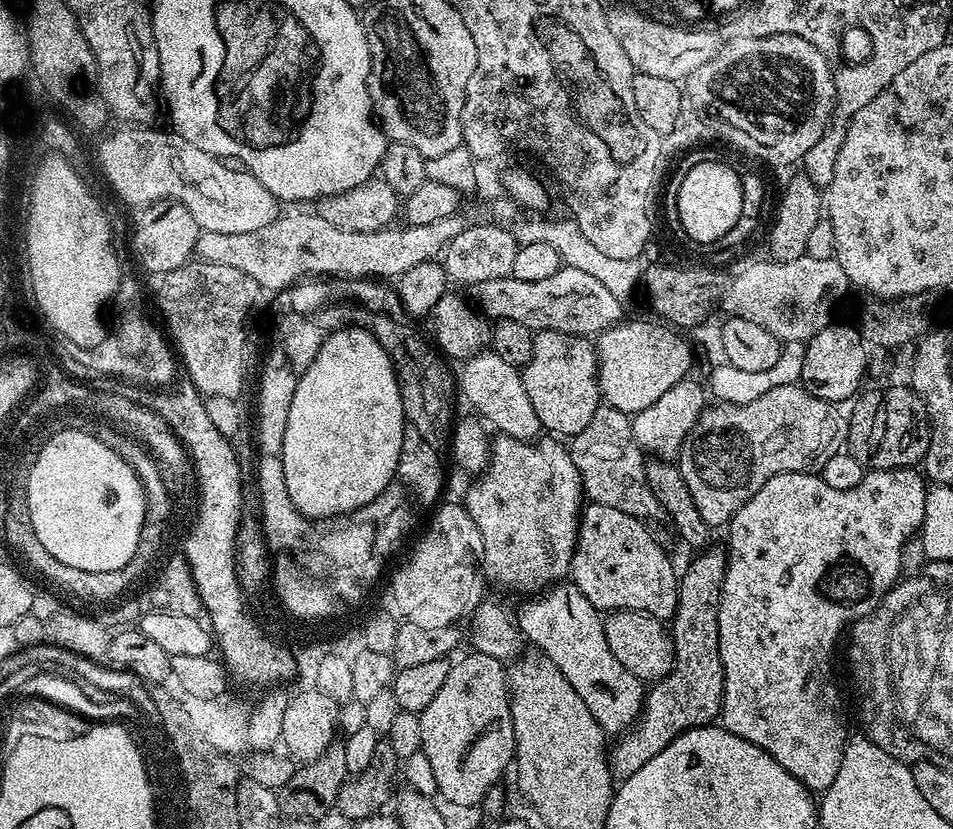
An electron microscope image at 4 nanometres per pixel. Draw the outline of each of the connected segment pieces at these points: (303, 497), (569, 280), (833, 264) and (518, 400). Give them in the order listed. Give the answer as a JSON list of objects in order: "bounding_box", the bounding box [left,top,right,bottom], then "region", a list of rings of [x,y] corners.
[{"bounding_box":[281,327,406,521],"region":[[[342,327],[324,339],[314,362],[299,373],[286,419],[281,452],[285,466],[282,488],[290,494],[292,505],[311,521],[347,516],[374,502],[397,479],[398,454],[402,454],[406,421],[396,367],[371,330],[356,327]]]},{"bounding_box":[466,266,625,337],"region":[[[562,266],[558,274],[542,278],[539,282],[522,282],[512,275],[489,278],[486,282],[467,285],[466,296],[489,321],[509,320],[531,328],[533,333],[554,330],[571,336],[595,337],[607,328],[613,328],[625,319],[625,305],[598,278],[577,268]]]},{"bounding_box":[719,254,850,343],"region":[[[807,254],[797,260],[763,259],[746,265],[733,280],[731,277],[727,281],[719,303],[719,307],[724,308],[725,317],[737,316],[746,318],[746,322],[755,322],[757,326],[762,326],[762,330],[774,334],[774,338],[778,338],[783,343],[807,342],[810,338],[814,338],[814,334],[818,334],[818,330],[833,323],[835,316],[832,315],[835,314],[840,299],[850,291],[846,270],[842,270],[836,259],[810,258]]]},{"bounding_box":[459,350,541,441],"region":[[[491,350],[479,352],[477,356],[463,361],[459,368],[459,395],[468,399],[469,406],[477,412],[473,413],[481,421],[487,422],[493,429],[496,427],[495,431],[501,436],[535,441],[541,435],[540,419],[538,414],[534,414],[534,406],[530,406],[521,369],[510,366],[510,362],[498,358],[498,354]]]}]

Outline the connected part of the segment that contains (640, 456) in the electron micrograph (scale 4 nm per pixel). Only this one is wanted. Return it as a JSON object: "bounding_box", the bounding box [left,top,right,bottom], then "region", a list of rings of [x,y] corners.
{"bounding_box":[568,404,660,522],"region":[[[601,404],[586,429],[571,439],[568,449],[580,474],[581,489],[591,503],[611,506],[645,522],[659,517],[660,504],[646,480],[646,456],[634,438],[627,413]]]}

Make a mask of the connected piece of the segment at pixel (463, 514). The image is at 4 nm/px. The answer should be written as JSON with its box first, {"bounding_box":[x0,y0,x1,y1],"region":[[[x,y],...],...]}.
{"bounding_box":[382,503,485,630],"region":[[[463,503],[443,504],[431,513],[432,521],[424,537],[417,542],[416,549],[409,554],[408,561],[392,577],[387,577],[388,585],[387,580],[383,585],[382,608],[398,625],[413,624],[423,626],[426,630],[447,628],[455,625],[456,619],[479,604],[485,595],[482,534],[478,534],[478,526],[474,526],[474,518],[470,518]]]}

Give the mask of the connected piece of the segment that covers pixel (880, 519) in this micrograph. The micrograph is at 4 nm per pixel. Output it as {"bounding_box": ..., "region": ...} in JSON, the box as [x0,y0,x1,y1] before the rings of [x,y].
{"bounding_box":[718,468,929,794],"region":[[[877,468],[865,471],[862,482],[858,482],[858,486],[854,486],[854,490],[834,490],[834,486],[826,486],[826,482],[822,482],[819,474],[787,472],[786,474],[778,474],[774,478],[770,478],[766,482],[766,486],[762,486],[762,490],[758,490],[758,494],[754,494],[754,498],[750,498],[750,502],[746,502],[746,506],[738,509],[726,525],[726,531],[728,531],[728,544],[726,543],[728,565],[726,566],[726,574],[722,582],[722,594],[720,595],[720,605],[718,606],[718,650],[720,651],[722,670],[724,671],[724,701],[720,707],[719,719],[722,721],[722,727],[730,734],[734,734],[738,738],[746,738],[746,742],[750,742],[754,746],[766,750],[766,754],[770,754],[770,758],[774,758],[774,762],[778,762],[778,766],[782,766],[782,770],[794,774],[794,778],[798,778],[798,782],[802,782],[804,787],[813,794],[824,793],[830,786],[830,782],[834,782],[834,777],[838,775],[838,766],[842,766],[844,746],[848,743],[850,735],[849,729],[844,729],[844,716],[840,713],[840,692],[836,689],[835,678],[832,677],[832,651],[836,648],[836,639],[839,638],[840,631],[842,631],[842,636],[845,629],[855,624],[857,620],[861,620],[864,616],[870,615],[882,602],[885,594],[901,579],[900,554],[904,548],[904,544],[912,537],[915,537],[924,524],[926,494],[928,490],[929,485],[926,483],[925,477],[916,468]]]}

